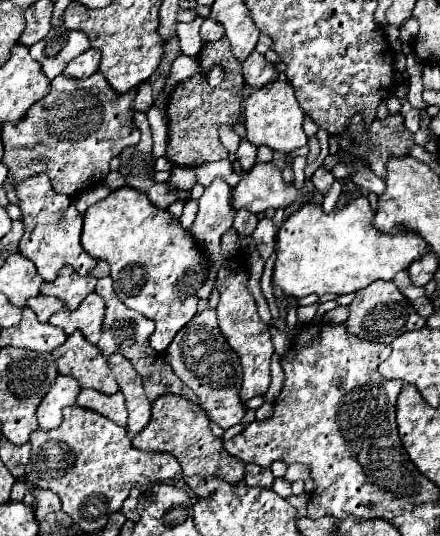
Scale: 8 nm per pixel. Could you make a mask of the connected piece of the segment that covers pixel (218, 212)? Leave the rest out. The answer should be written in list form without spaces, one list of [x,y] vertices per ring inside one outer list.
[[[216,178],[210,186],[206,186],[204,194],[198,198],[200,210],[194,224],[190,226],[190,234],[196,238],[196,242],[200,242],[206,248],[212,260],[212,270],[204,286],[196,292],[198,298],[210,296],[214,288],[216,272],[224,262],[224,258],[220,256],[220,236],[232,228],[232,220],[234,220],[234,212],[230,208],[228,198],[230,198],[230,186],[222,178]]]

